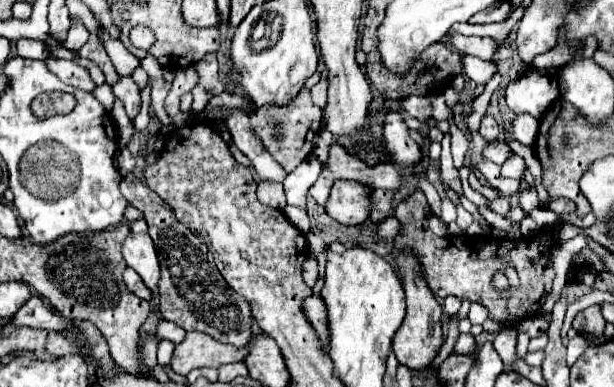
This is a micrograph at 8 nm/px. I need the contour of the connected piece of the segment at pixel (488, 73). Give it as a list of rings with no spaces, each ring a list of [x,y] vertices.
[[[464,57],[462,67],[464,67],[464,73],[476,83],[478,89],[484,89],[484,85],[498,73],[494,61],[482,61],[476,57]]]

